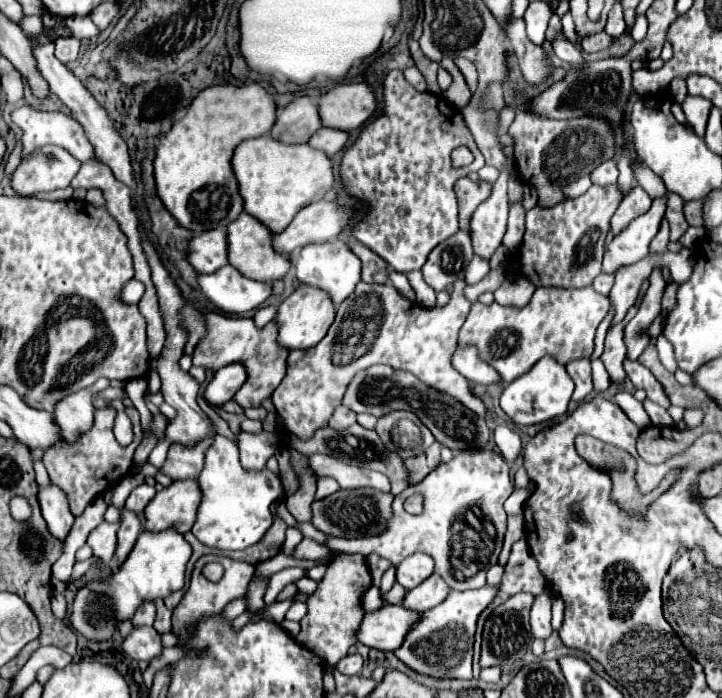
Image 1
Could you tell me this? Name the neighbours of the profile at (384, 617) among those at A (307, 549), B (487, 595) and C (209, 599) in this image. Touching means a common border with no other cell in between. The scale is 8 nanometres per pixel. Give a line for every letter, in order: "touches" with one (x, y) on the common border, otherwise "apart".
A: apart
B: touches (408, 633)
C: apart

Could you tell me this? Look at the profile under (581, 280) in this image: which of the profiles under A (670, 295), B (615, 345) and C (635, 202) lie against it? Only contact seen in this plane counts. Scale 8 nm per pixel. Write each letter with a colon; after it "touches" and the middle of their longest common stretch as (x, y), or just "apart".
A: apart
B: apart
C: touches (614, 212)

